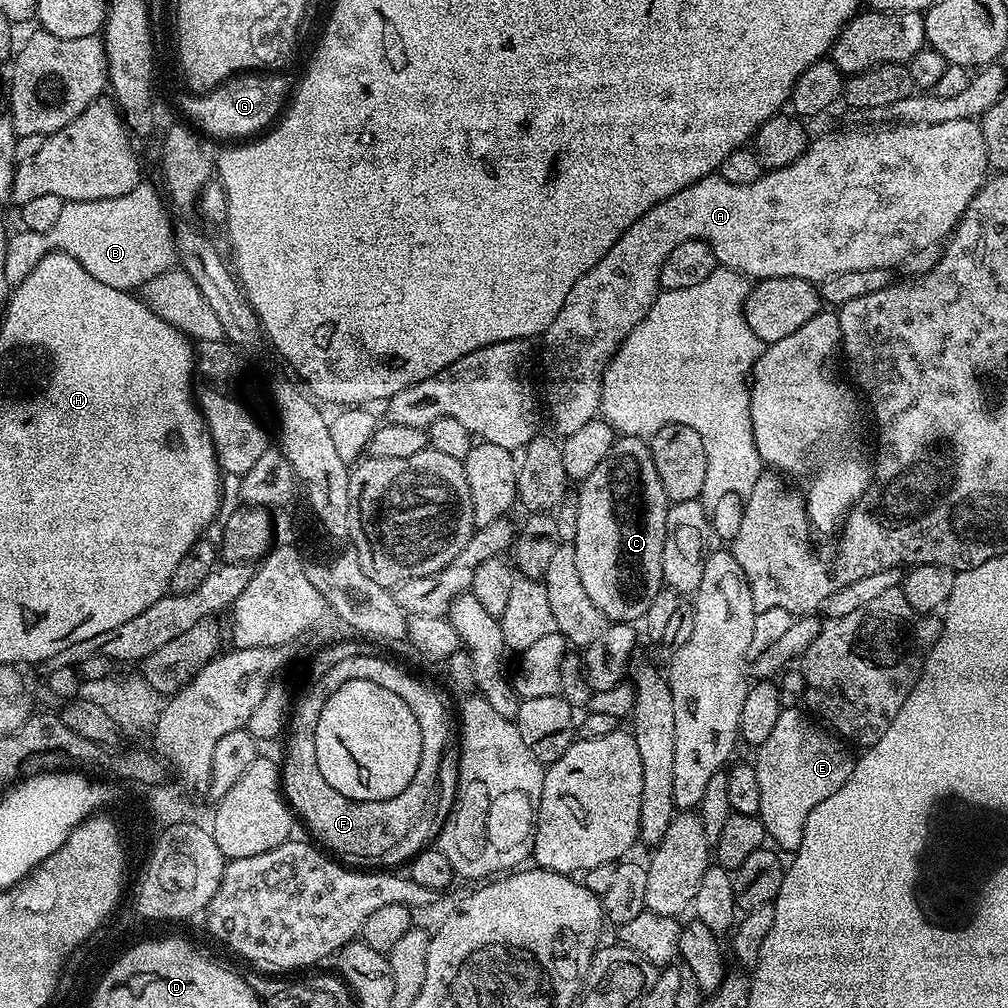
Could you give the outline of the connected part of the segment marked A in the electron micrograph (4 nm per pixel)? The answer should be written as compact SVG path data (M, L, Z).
M959 120L958 122L941 122L938 126L893 123L891 126L884 127L888 128L852 128L849 132L828 132L825 136L818 137L817 140L815 137L809 143L808 150L802 154L802 158L798 158L785 168L765 171L764 175L758 178L758 182L746 186L734 186L718 174L713 174L678 190L678 194L670 194L670 198L666 198L658 206L646 210L646 214L642 214L642 218L638 218L638 222L634 222L634 226L630 226L630 230L626 230L626 234L622 234L622 238L618 238L618 242L614 242L614 246L610 246L610 250L600 259L596 267L591 268L586 274L582 274L582 278L578 278L578 282L574 282L574 290L570 290L570 294L566 294L566 302L562 302L562 310L558 310L558 318L554 318L554 322L550 322L550 326L544 331L542 337L544 349L538 352L538 360L544 363L544 372L548 375L548 381L544 384L544 392L542 388L542 404L545 409L548 407L548 416L552 419L553 426L560 431L559 435L566 437L574 434L574 430L586 426L586 422L595 420L600 416L600 399L604 389L606 366L612 360L612 355L616 353L616 349L630 334L630 330L634 330L634 326L638 326L638 322L642 322L642 318L648 315L648 307L656 301L656 297L661 291L660 271L662 266L666 262L666 258L682 242L690 242L691 240L706 242L710 246L710 250L714 250L717 265L741 272L745 278L751 278L756 282L770 278L802 278L803 280L819 282L826 279L830 274L842 274L846 270L874 270L875 268L892 270L895 269L895 264L910 259L915 252L924 252L927 248L934 247L936 243L939 245L941 242L947 241L953 228L962 218L966 206L970 206L974 194L978 194L978 190L990 175L990 165L986 154L986 138L982 138L979 123L976 120Z

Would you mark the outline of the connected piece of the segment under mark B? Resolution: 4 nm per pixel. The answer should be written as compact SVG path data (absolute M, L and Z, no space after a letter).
M142 182L130 190L130 194L122 194L118 198L68 202L66 254L70 254L70 258L78 261L87 272L94 274L98 282L123 292L140 290L156 275L171 269L177 263L172 241L174 224L168 221L169 209L161 193L157 192L148 182Z

